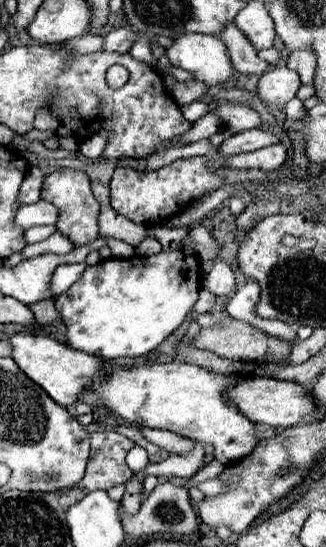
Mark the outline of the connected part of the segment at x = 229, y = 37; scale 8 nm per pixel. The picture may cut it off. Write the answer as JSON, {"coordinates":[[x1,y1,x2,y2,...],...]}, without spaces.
{"coordinates":[[235,23,227,25,227,29,223,29,223,33,219,37,227,45,231,63,235,65,235,69,239,73,245,73,245,75,263,75,263,73,269,71,269,63,265,63,265,61,261,61,257,57,257,51,243,37,243,33,237,31]]}

